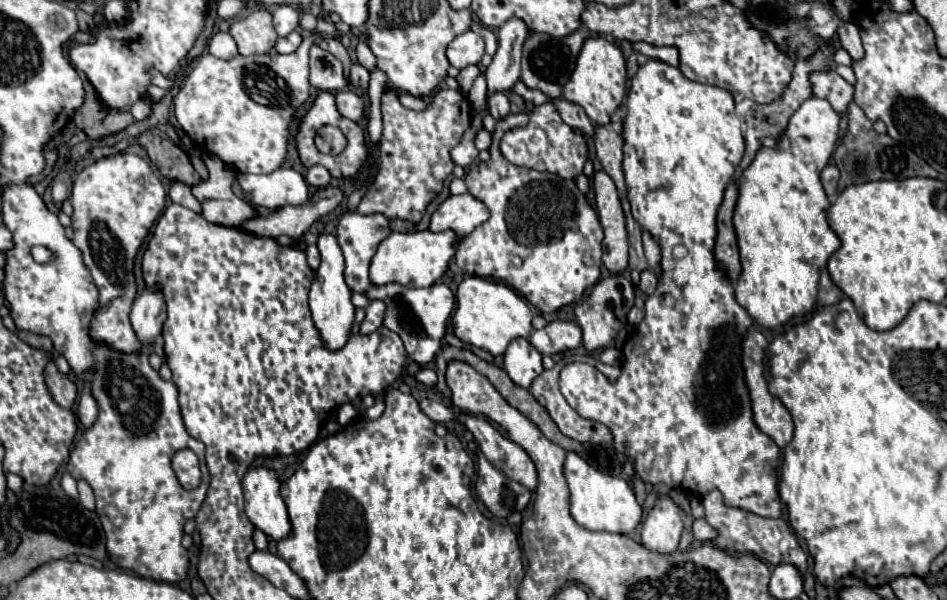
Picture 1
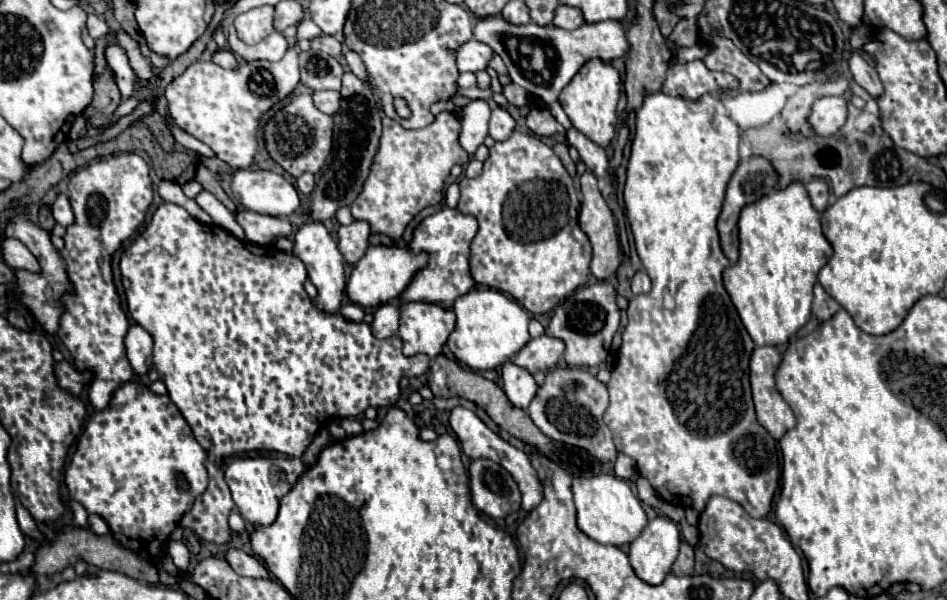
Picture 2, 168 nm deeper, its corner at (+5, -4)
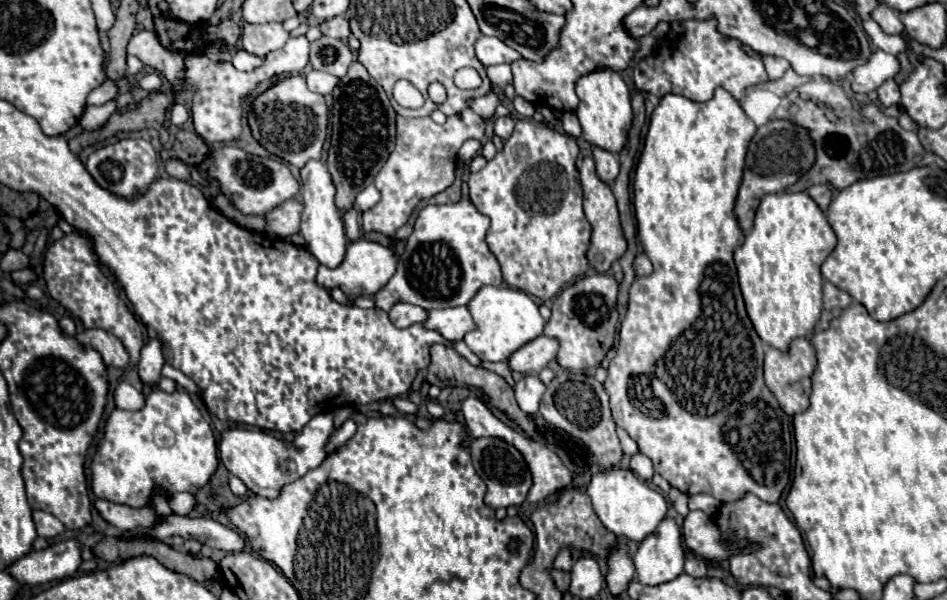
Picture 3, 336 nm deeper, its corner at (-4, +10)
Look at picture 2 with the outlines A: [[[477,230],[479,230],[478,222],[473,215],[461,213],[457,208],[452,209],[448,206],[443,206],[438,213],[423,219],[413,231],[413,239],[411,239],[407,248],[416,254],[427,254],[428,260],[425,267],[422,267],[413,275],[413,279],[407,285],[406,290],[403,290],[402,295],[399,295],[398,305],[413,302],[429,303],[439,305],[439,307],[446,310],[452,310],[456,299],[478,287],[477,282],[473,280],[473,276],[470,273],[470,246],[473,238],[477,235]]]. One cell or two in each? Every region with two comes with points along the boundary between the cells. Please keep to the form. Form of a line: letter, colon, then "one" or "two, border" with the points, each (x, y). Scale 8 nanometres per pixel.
A: one

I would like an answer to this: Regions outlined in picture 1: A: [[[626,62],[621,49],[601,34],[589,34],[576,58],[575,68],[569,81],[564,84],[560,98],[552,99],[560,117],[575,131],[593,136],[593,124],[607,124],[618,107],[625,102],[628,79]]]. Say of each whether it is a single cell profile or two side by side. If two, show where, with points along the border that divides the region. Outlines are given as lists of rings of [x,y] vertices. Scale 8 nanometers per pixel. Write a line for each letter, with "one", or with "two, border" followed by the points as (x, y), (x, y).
A: two, border (562, 96), (579, 104), (593, 123)

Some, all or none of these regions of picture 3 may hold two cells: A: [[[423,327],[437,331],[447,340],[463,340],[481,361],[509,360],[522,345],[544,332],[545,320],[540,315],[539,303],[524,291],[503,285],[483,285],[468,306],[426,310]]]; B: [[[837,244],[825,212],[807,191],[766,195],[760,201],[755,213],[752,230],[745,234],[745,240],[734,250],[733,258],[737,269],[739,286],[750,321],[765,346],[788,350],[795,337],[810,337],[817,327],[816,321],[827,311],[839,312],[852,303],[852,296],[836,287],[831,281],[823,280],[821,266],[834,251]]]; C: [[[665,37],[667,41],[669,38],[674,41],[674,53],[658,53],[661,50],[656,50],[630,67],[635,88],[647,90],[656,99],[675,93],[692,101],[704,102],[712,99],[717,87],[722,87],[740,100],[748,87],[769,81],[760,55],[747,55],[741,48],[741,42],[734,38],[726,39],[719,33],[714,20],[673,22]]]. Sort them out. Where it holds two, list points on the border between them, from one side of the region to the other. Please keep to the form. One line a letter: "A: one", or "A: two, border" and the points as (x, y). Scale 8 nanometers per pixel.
A: two, border (467, 306), (474, 327), (463, 336), (463, 339)
B: two, border (823, 280), (822, 309), (824, 311)
C: one

